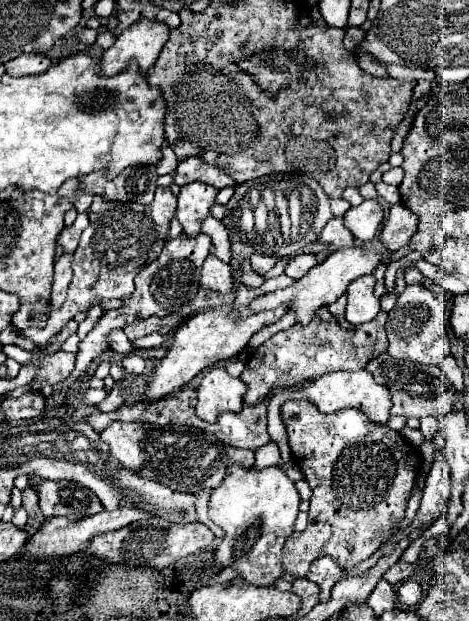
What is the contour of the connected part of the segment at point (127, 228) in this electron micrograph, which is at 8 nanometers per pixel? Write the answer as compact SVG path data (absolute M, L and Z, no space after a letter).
M158 187L156 197L148 205L128 203L128 201L110 201L102 195L96 195L90 205L90 229L84 229L80 237L80 245L74 251L74 277L68 289L68 297L60 309L52 307L46 327L28 327L24 329L24 337L34 341L38 347L46 345L76 313L90 309L92 299L108 301L108 299L128 299L134 291L134 277L160 255L168 239L170 221L176 211L176 195L170 187Z

